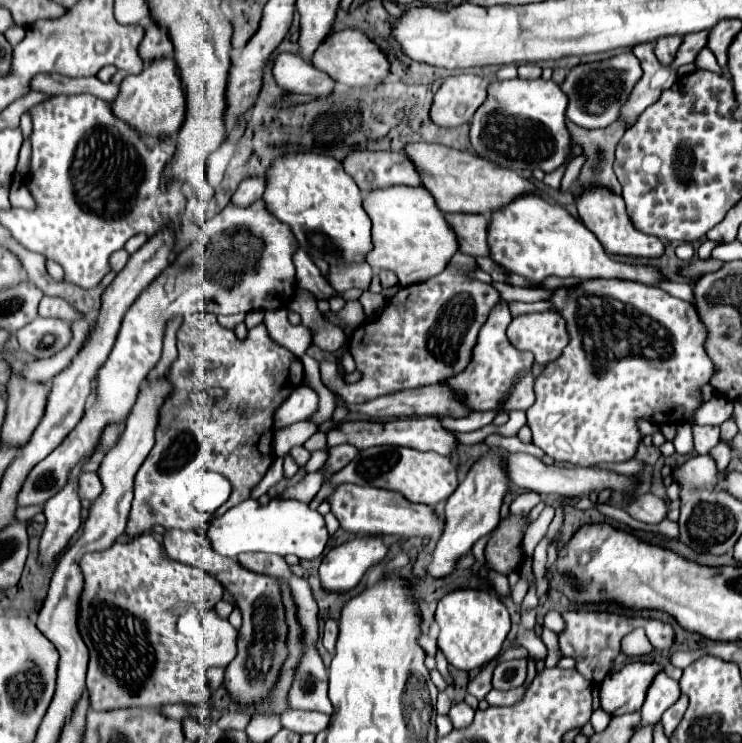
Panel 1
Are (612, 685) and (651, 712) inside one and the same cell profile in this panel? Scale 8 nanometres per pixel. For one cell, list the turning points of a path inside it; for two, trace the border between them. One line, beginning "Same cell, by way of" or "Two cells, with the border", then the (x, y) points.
Two cells, with the border (640, 711), (643, 707), (647, 695), (647, 690), (649, 689), (649, 686), (651, 685), (653, 678), (655, 678), (655, 676), (663, 669)

